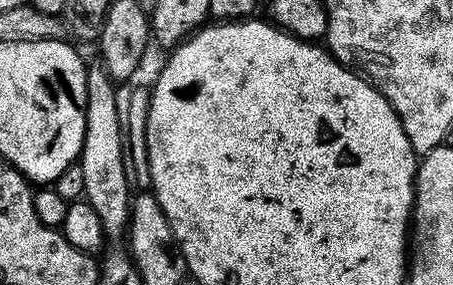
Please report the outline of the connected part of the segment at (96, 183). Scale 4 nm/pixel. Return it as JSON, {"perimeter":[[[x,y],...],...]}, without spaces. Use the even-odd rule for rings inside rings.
{"perimeter":[[[103,66],[95,67],[89,67],[84,74],[84,141],[78,157],[84,183],[83,199],[87,200],[90,206],[94,206],[98,218],[102,218],[105,237],[123,237],[128,227],[130,195],[128,196],[128,168],[124,165],[124,128],[120,125],[120,100],[116,97],[117,85],[108,76],[108,71]]]}

